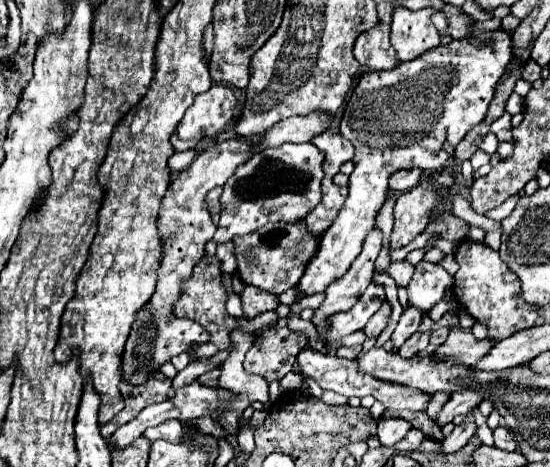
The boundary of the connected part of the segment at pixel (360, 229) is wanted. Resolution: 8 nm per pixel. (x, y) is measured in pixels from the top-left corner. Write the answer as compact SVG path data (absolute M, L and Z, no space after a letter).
M484 31L478 39L488 43L472 45L468 39L452 41L408 63L400 63L396 71L370 71L360 77L340 123L340 133L356 147L352 159L354 173L348 183L350 193L340 213L322 235L318 253L296 285L300 293L296 301L326 291L326 287L360 255L362 243L384 205L388 177L392 173L414 167L422 171L440 171L440 167L452 161L454 149L462 137L486 117L496 83L512 61L512 35L504 31Z

